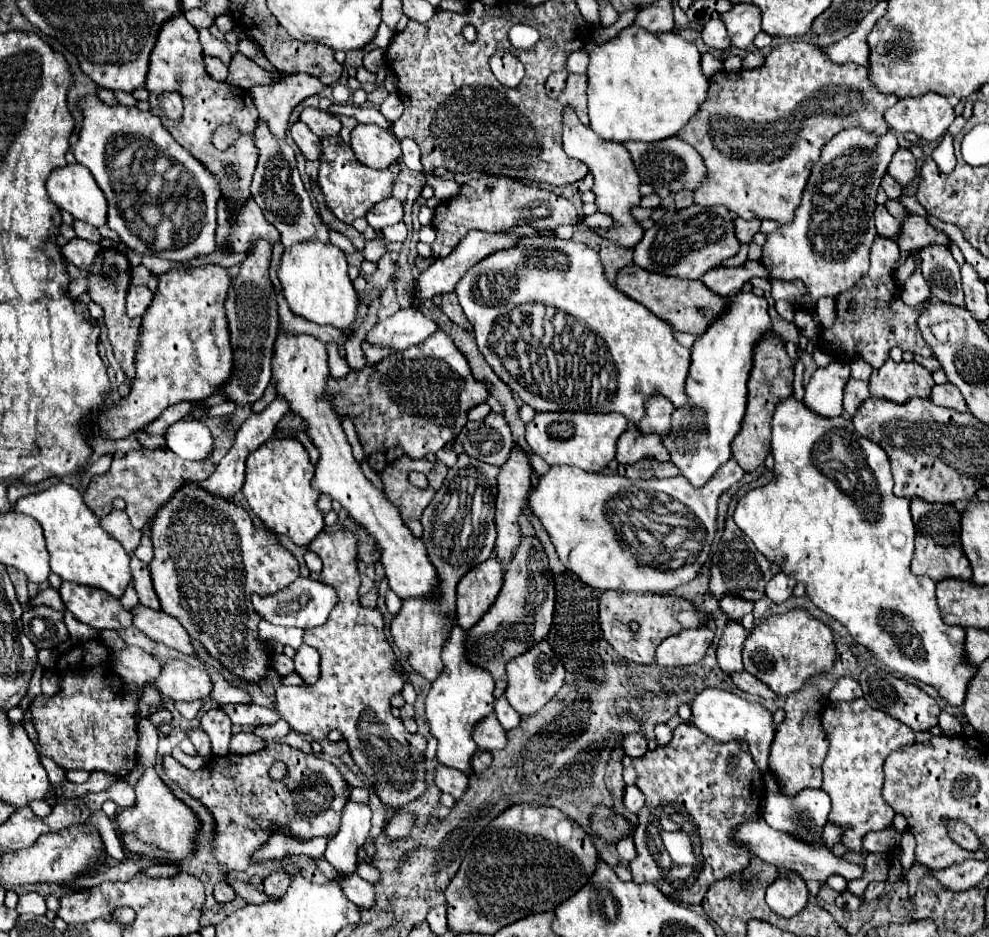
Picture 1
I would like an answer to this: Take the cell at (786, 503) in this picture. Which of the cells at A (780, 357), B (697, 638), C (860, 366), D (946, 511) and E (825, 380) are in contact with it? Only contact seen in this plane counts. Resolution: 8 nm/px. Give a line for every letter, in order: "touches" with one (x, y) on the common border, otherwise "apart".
A: touches (771, 420)
B: apart
C: apart
D: touches (914, 548)
E: touches (817, 412)

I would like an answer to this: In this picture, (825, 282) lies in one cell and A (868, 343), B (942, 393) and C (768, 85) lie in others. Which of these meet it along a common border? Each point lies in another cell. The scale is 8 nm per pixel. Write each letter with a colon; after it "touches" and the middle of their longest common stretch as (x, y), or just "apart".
A: touches (866, 273)
B: apart
C: touches (820, 157)

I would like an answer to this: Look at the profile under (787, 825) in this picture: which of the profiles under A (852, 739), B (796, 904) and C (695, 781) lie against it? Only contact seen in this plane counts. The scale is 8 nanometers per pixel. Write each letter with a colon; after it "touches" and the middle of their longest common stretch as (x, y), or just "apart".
A: touches (830, 802)
B: apart
C: touches (762, 797)

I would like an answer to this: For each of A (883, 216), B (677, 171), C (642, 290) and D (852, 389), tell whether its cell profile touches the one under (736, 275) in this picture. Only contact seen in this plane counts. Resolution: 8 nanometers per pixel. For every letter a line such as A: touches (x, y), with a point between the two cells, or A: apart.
A: apart
B: apart
C: touches (711, 290)
D: apart

